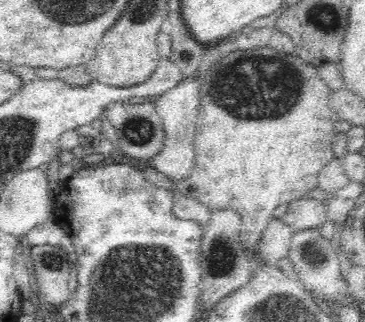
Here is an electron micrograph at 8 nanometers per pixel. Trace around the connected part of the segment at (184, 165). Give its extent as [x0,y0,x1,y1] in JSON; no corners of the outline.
[152,72,201,180]

